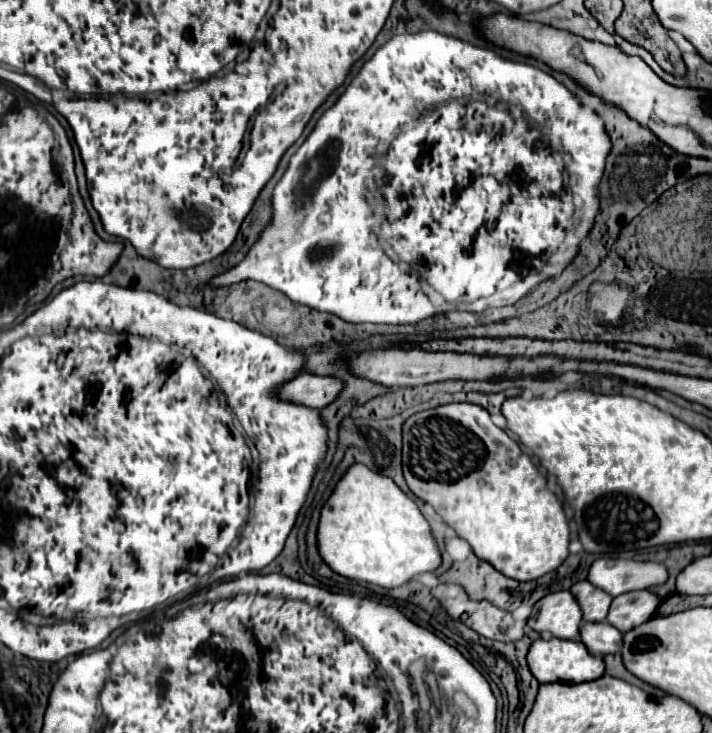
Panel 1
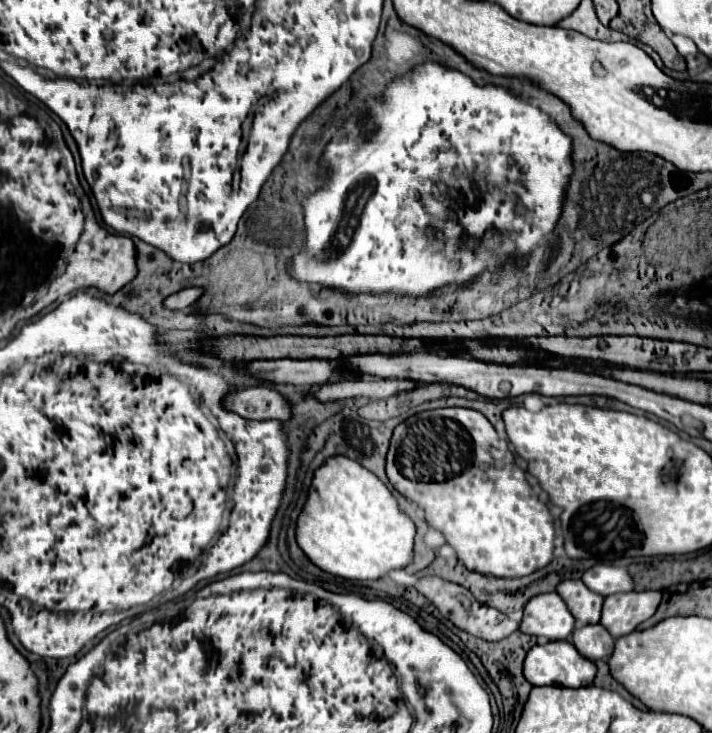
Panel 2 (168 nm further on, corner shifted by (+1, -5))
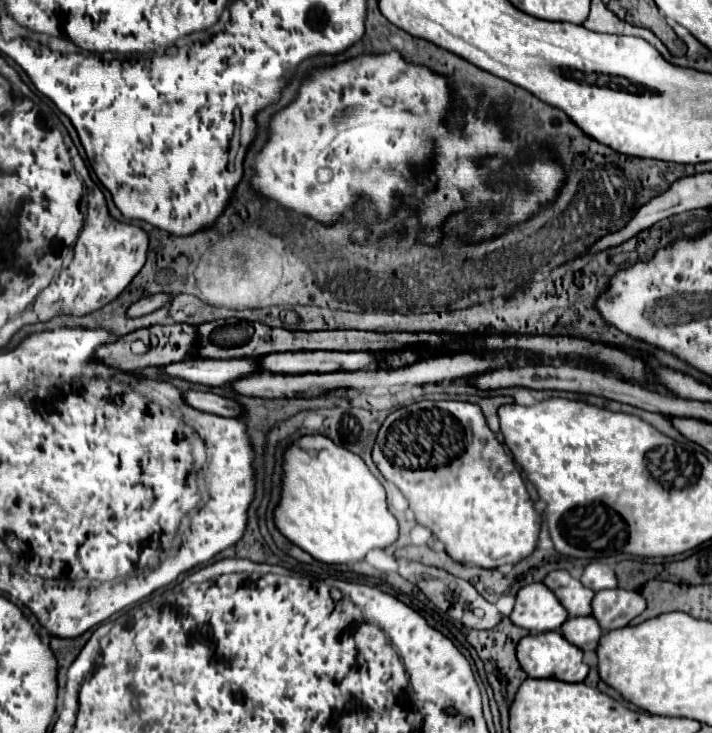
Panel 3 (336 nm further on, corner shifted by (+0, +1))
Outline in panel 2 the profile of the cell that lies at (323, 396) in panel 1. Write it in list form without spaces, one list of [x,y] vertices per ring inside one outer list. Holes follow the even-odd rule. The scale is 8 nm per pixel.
[[[263,386],[229,392],[223,398],[223,406],[225,410],[241,414],[243,418],[249,418],[249,420],[281,420],[283,422],[291,416],[283,396]]]

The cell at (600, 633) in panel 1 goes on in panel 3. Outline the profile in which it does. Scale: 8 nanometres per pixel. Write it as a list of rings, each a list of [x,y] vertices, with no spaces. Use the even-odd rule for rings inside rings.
[[[578,616],[566,620],[566,624],[562,626],[562,634],[570,644],[586,652],[598,648],[598,642],[602,638],[602,628],[594,616]]]

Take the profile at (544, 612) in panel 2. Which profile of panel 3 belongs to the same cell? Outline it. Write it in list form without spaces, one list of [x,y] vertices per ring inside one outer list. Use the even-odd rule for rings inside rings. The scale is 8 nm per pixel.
[[[528,584],[516,596],[514,612],[510,620],[526,630],[550,632],[560,630],[566,622],[568,612],[558,598],[544,584]]]

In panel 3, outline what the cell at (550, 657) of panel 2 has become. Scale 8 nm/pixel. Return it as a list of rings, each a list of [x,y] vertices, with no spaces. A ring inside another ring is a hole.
[[[546,632],[538,636],[526,636],[518,642],[518,660],[530,678],[556,678],[562,682],[584,682],[588,676],[588,664],[582,660],[582,650],[564,640],[560,632]]]

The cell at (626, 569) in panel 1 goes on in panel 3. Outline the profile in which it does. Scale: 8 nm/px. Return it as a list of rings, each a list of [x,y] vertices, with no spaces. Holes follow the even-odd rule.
[[[592,562],[584,568],[584,574],[580,578],[580,582],[588,588],[592,588],[594,592],[604,590],[604,588],[616,588],[618,586],[618,578],[614,574],[614,570],[608,564],[602,562]]]

